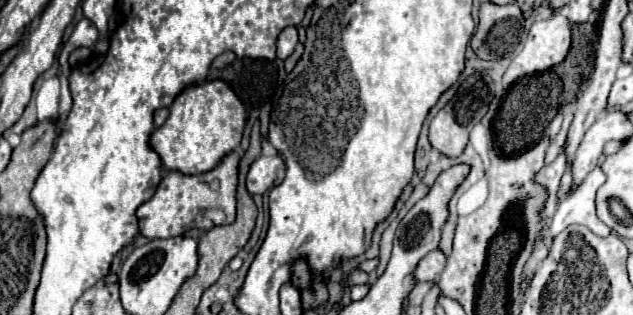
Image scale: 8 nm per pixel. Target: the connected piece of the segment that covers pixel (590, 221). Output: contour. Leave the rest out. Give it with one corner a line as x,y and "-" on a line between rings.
596,166
584,180
582,184
566,198
558,204
558,210
552,218
552,222
548,224
548,228
542,232
538,248
534,250
528,266
526,266
526,284
530,282
532,274
536,272
538,264
546,258
546,242
552,240
552,236
556,236
560,230
564,230
564,226
570,224
584,224
588,226
594,234
598,236
608,236
610,230
604,222
598,220
596,216
596,190
606,182
606,174
602,172
600,166

